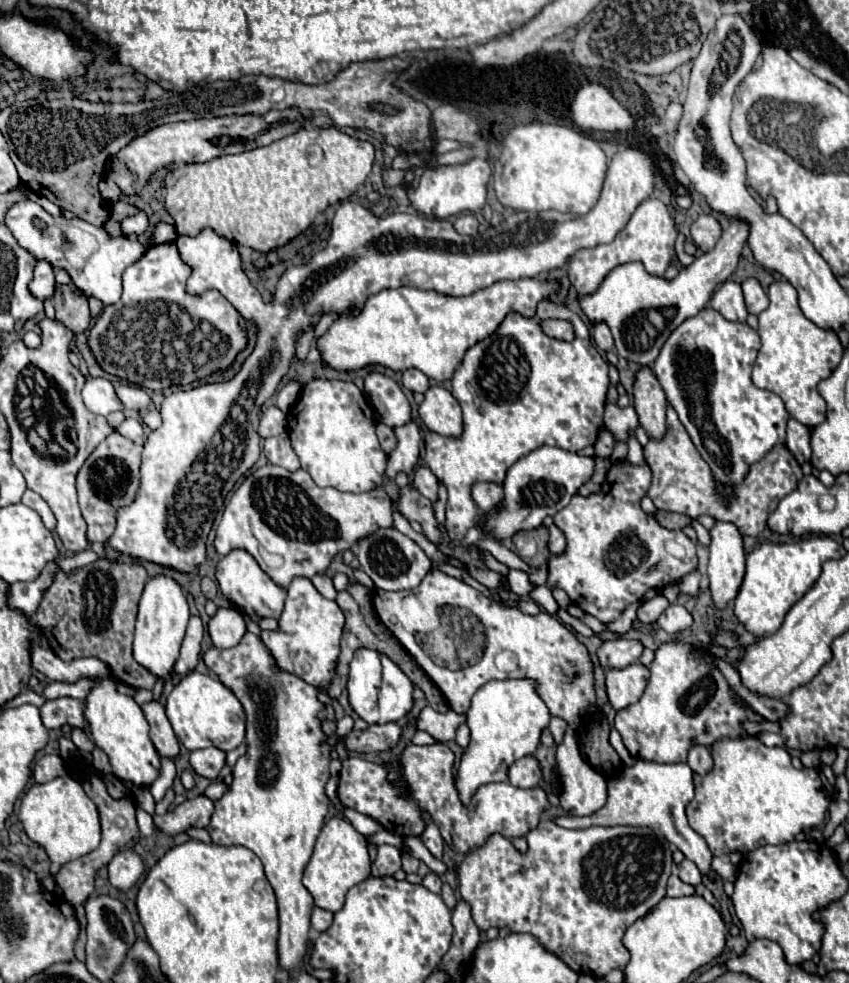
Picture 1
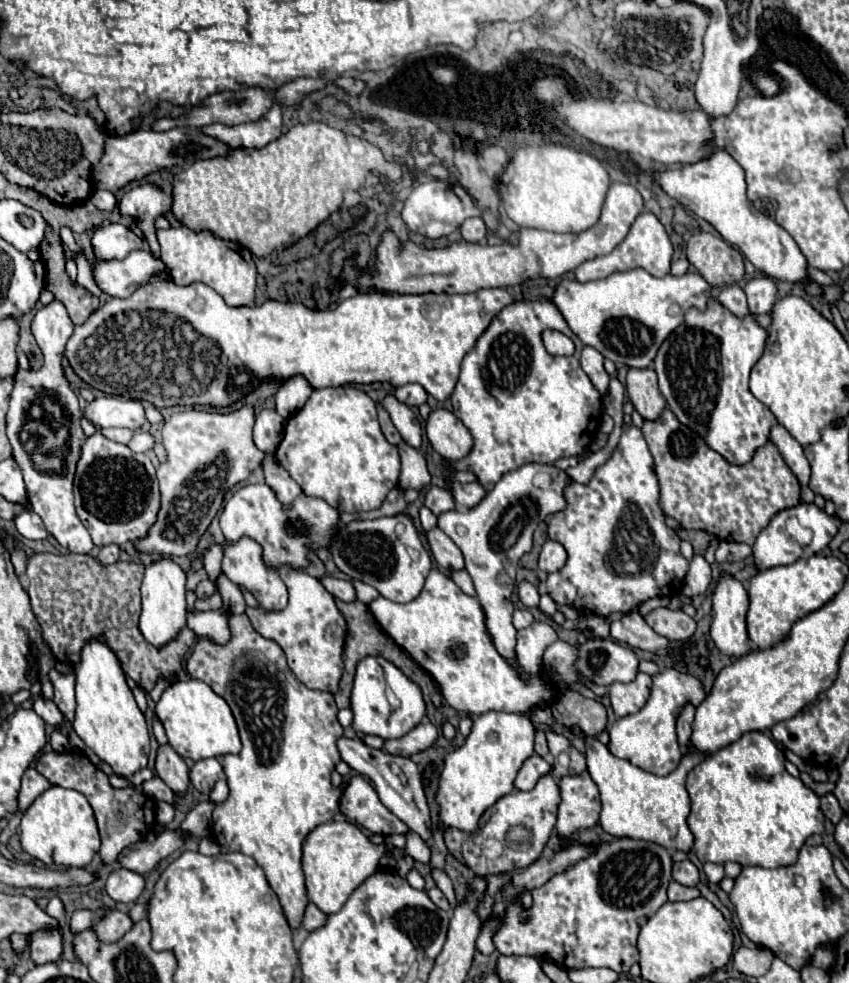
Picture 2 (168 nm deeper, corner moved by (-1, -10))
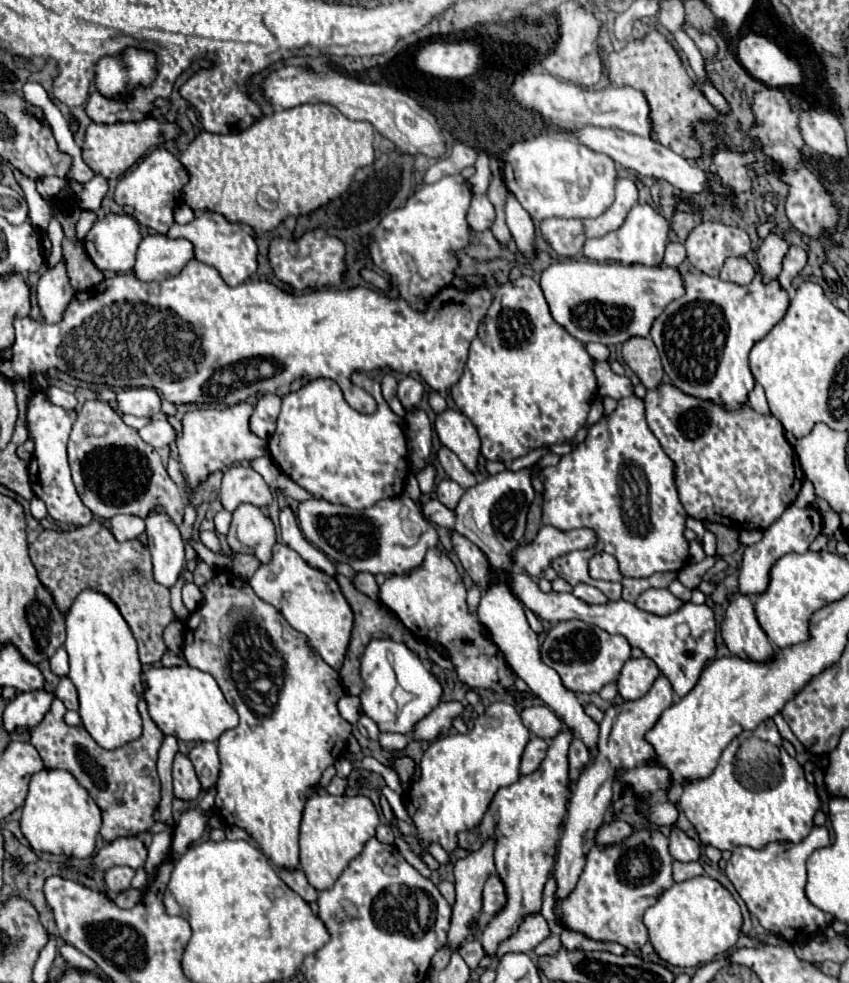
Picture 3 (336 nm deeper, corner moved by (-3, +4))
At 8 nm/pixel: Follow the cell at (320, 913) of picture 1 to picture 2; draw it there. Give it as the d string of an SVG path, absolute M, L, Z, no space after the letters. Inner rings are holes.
M308 904L304 920L302 920L302 928L308 932L314 932L314 930L322 928L326 924L326 920L328 920L328 916L322 910L318 910L314 904Z

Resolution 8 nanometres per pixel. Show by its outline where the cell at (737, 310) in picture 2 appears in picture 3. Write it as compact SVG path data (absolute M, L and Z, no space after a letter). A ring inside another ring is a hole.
M728 258L720 270L720 278L736 284L748 284L754 278L754 268L746 258Z

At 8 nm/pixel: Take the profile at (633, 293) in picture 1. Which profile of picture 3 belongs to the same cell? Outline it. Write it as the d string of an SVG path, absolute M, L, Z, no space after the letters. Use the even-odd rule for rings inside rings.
M566 260L550 264L540 276L540 288L550 306L550 314L556 324L560 324L570 336L586 342L600 342L606 346L622 344L630 336L648 336L656 314L664 310L664 306L684 294L684 286L680 282L680 272L676 268L658 268L658 266L642 266L642 264L616 264L616 262L590 262L590 260Z

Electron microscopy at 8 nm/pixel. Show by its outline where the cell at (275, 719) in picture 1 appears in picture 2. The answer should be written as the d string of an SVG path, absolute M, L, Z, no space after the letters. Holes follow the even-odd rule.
M244 614L230 616L230 630L232 640L224 648L206 638L200 638L190 658L186 660L188 674L206 682L218 696L228 702L242 738L240 754L230 754L222 760L224 774L230 786L230 796L214 808L212 834L224 852L242 852L256 860L256 864L264 870L270 888L276 892L290 928L300 928L308 904L302 872L302 844L316 826L334 818L340 804L340 790L334 788L330 782L330 774L340 762L340 754L336 750L336 740L342 736L342 726L336 718L338 708L332 694L306 688L288 667L282 648L278 648L278 644L274 644L272 640L258 636L258 632L254 632L250 620ZM242 657L254 660L258 668L250 668L250 676L234 684L232 668L234 662Z

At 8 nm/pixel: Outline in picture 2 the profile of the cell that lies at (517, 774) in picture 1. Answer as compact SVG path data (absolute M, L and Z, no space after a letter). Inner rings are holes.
M530 756L526 762L524 762L524 766L520 768L520 772L518 772L518 776L516 776L516 788L518 790L532 790L534 786L536 786L536 782L542 778L542 776L546 776L550 772L550 764L544 760L544 758L540 758L540 756Z

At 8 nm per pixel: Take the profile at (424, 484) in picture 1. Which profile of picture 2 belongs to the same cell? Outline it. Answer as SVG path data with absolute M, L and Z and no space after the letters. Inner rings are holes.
M430 486L430 488L426 490L424 506L430 508L434 516L440 516L440 514L444 514L444 512L448 512L448 510L454 510L456 504L454 504L454 500L452 500L452 496L450 496L448 490L438 488L438 486Z

